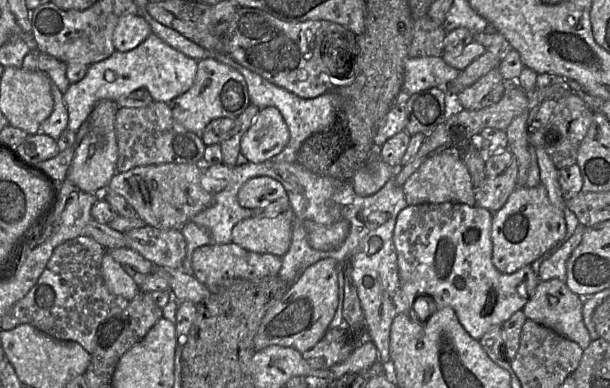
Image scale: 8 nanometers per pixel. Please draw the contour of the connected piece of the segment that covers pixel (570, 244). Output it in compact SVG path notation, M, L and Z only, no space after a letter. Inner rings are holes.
M579 224L573 235L539 267L538 276L541 281L558 278L566 281L567 261L573 250L581 243L585 226Z

